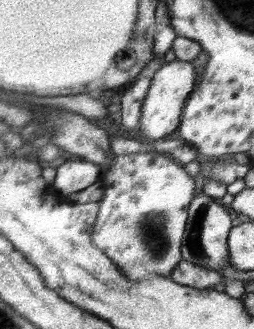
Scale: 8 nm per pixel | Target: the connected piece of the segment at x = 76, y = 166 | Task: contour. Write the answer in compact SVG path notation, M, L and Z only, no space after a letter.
M67 160L57 168L53 186L68 196L96 183L102 174L102 167L88 160Z

